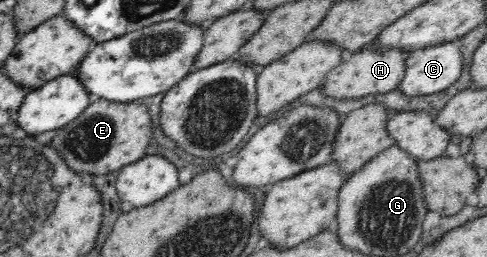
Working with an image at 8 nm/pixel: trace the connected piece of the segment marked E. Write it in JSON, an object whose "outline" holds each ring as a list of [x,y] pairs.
{"outline":[[[101,98],[95,102],[92,100],[91,104],[75,119],[75,122],[69,122],[61,130],[42,132],[36,135],[36,139],[40,143],[48,143],[53,140],[55,150],[63,156],[63,160],[75,172],[89,172],[89,174],[99,176],[99,174],[119,170],[119,168],[143,158],[147,146],[153,142],[151,125],[151,113],[148,106],[145,106],[145,103],[140,100],[117,103]]]}

